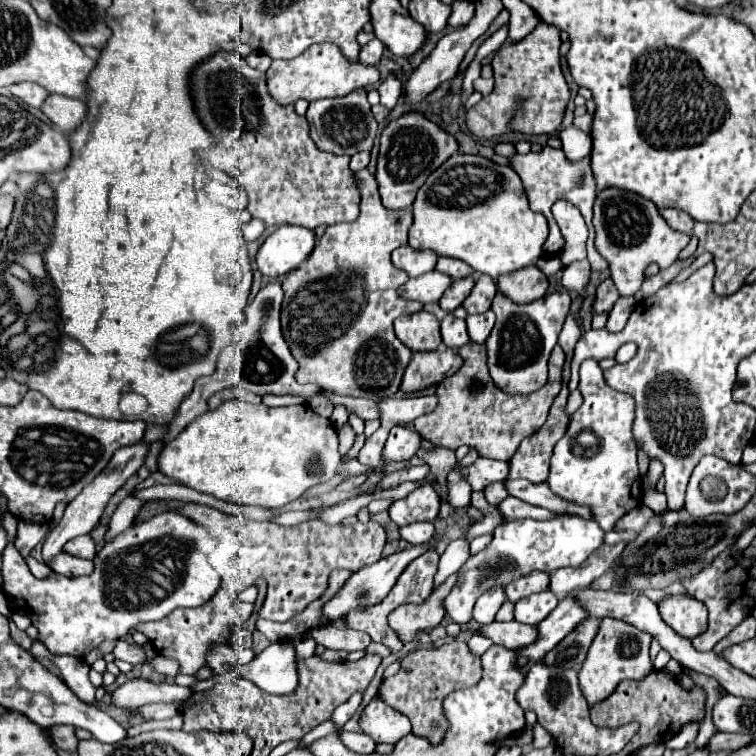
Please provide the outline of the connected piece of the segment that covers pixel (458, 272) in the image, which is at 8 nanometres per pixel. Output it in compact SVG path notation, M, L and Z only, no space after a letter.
M441 256L437 260L437 270L451 276L453 280L459 280L459 278L467 278L467 276L475 276L475 270L471 266L467 266L465 262L461 260L455 260L455 258L447 258L447 256Z

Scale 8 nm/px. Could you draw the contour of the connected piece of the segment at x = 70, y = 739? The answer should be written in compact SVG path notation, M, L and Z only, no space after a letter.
M51 726L47 728L55 746L63 750L77 750L77 738L73 734L73 726Z

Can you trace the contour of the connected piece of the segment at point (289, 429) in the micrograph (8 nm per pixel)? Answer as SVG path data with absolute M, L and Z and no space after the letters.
M229 400L217 410L209 410L207 414L195 418L195 422L191 422L187 430L175 438L175 442L169 442L161 450L159 470L197 492L211 494L225 502L279 508L297 500L307 488L323 484L335 476L335 470L341 462L337 444L339 440L333 424L327 418L315 414L307 404L269 408L265 404L255 406L241 400Z

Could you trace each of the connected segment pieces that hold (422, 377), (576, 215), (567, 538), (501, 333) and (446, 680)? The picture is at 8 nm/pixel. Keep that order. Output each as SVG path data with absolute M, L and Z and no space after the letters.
M447 346L435 352L417 352L405 370L401 390L411 394L427 386L439 384L441 380L453 376L461 366L463 366L463 360L457 354L457 350Z
M555 204L553 218L559 222L561 234L565 238L565 246L561 250L561 268L577 260L585 260L585 242L587 242L587 226L583 222L581 212L573 204Z
M555 516L549 520L513 520L499 526L493 534L491 544L471 556L463 568L459 570L459 582L455 590L445 598L447 614L457 624L467 624L471 620L475 600L493 586L507 586L515 578L529 574L531 570L543 570L547 574L555 572L563 566L579 566L587 560L587 556L603 544L603 530L597 522L583 522L581 518L571 516Z
M553 292L529 304L515 304L503 294L497 294L491 310L497 320L485 342L487 364L495 386L511 396L531 394L547 382L547 360L557 344L563 320L569 312L571 298L567 292Z
M453 640L439 648L431 650L415 650L401 660L401 670L393 678L385 678L379 686L379 698L391 708L405 714L417 736L429 738L433 746L441 744L449 722L443 714L443 700L453 690L475 686L481 678L481 658L471 654L465 642Z

